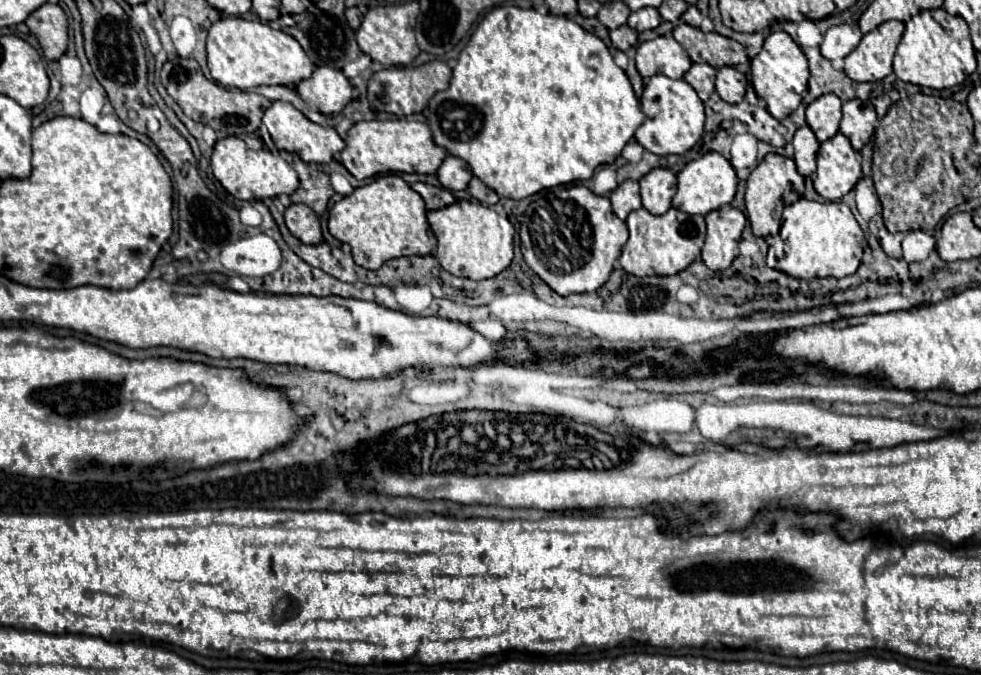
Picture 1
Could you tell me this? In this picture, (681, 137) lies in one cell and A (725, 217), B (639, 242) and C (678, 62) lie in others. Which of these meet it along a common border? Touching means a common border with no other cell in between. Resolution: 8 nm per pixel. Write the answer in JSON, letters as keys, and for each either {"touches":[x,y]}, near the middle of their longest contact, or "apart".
{"A":"apart","B":"apart","C":{"touches":[665,75]}}

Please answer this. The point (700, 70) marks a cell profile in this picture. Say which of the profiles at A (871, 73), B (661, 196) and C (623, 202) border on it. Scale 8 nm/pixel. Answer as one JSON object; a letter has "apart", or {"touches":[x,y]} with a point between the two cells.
{"A":"apart","B":"apart","C":"apart"}

